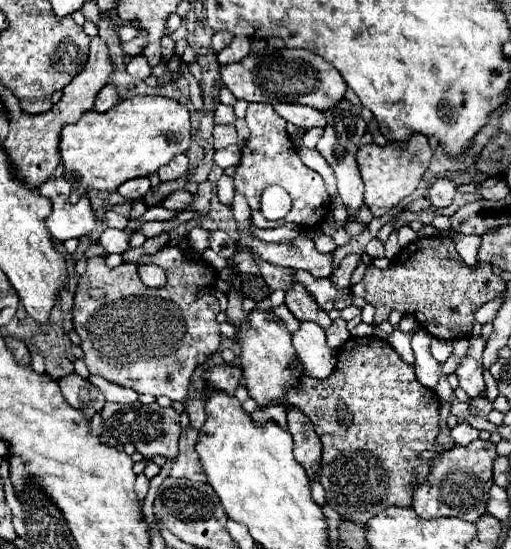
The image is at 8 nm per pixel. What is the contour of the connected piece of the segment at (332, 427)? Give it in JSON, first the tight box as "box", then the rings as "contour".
{"box":[287,337,443,527],"contour":[[[351,337],[337,351],[337,365],[327,379],[303,377],[299,391],[289,391],[287,401],[299,407],[315,427],[323,443],[321,457],[321,485],[327,493],[327,503],[341,515],[341,519],[353,521],[361,527],[367,521],[385,511],[385,507],[413,505],[413,487],[429,475],[429,461],[421,459],[423,451],[443,453],[437,447],[439,437],[439,397],[433,389],[423,387],[411,365],[403,363],[395,349],[379,337]]]}

